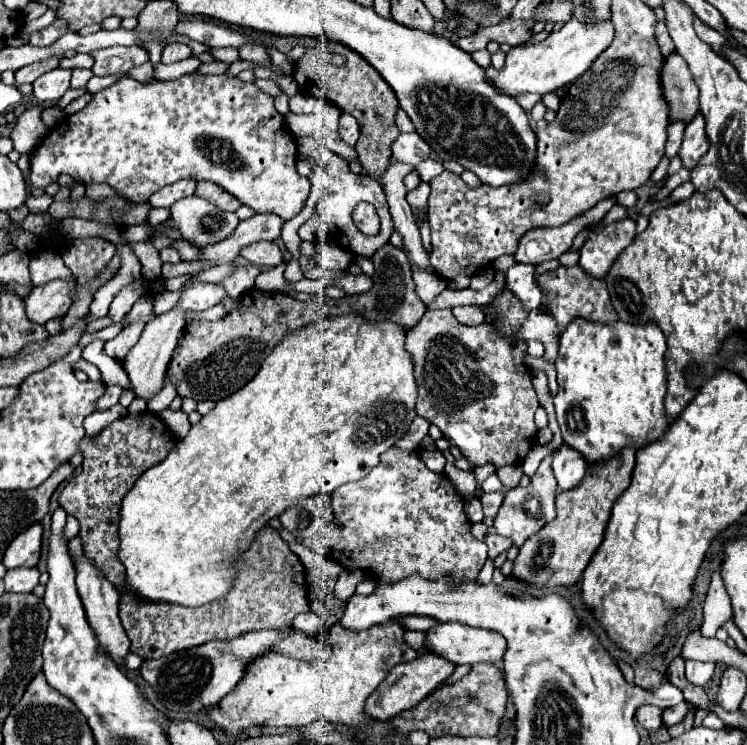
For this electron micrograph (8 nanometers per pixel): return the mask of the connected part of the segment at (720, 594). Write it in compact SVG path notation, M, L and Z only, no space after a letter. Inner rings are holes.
M715 571L711 575L711 585L709 585L705 607L703 607L701 633L707 638L714 638L717 629L729 619L731 619L731 601L729 601L729 595L719 571Z

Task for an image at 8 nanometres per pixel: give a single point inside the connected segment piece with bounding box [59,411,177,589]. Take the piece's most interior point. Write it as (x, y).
(113, 461)

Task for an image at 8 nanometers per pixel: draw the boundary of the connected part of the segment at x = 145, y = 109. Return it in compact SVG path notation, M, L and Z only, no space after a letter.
M197 71L175 81L153 81L147 85L133 77L123 77L111 87L95 93L85 109L65 117L53 127L29 157L27 181L31 189L45 189L55 183L59 175L67 173L83 185L107 183L133 203L145 203L153 193L181 179L195 179L223 187L255 213L273 213L289 221L303 209L311 191L311 181L301 177L295 169L295 137L287 129L285 117L275 111L273 97L237 77L205 77Z

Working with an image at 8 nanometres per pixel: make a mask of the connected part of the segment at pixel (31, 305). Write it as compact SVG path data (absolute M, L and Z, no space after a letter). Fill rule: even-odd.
M55 279L47 285L35 287L29 297L25 297L25 311L27 317L39 325L45 325L45 321L65 315L71 305L71 281L67 279Z

